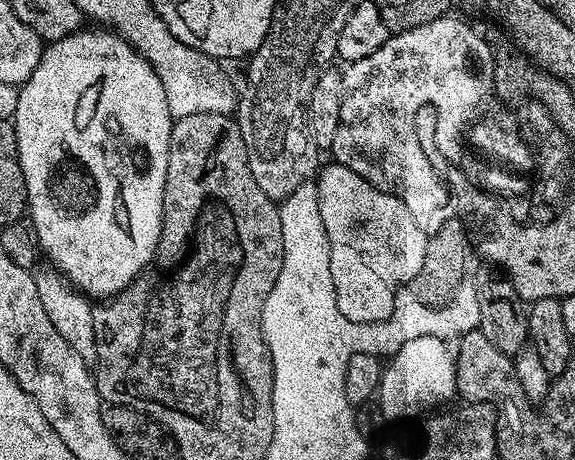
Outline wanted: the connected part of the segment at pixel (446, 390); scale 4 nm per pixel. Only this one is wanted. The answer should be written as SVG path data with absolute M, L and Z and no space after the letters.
M442 337L409 339L409 343L405 343L405 347L401 347L401 351L397 351L386 362L379 384L377 402L388 422L407 420L410 422L436 407L446 406L443 404L451 396L453 398L456 396L455 359L447 345L448 342Z

